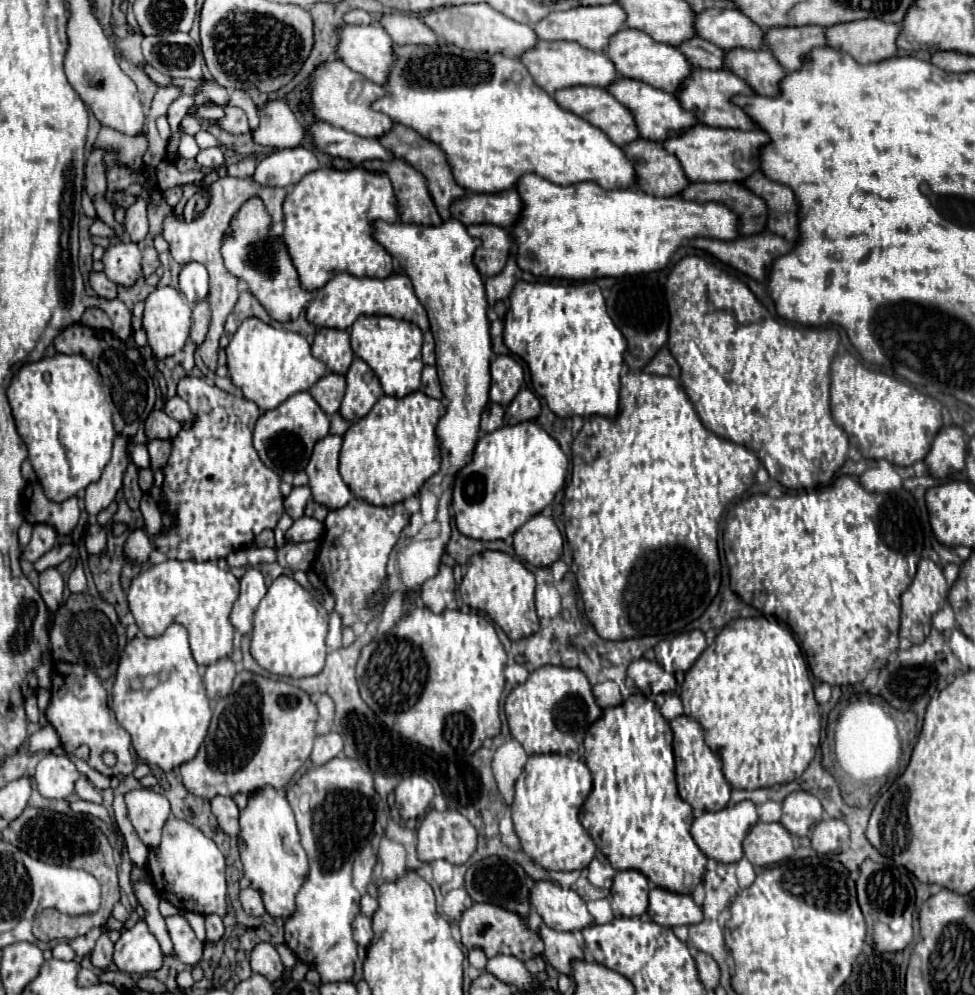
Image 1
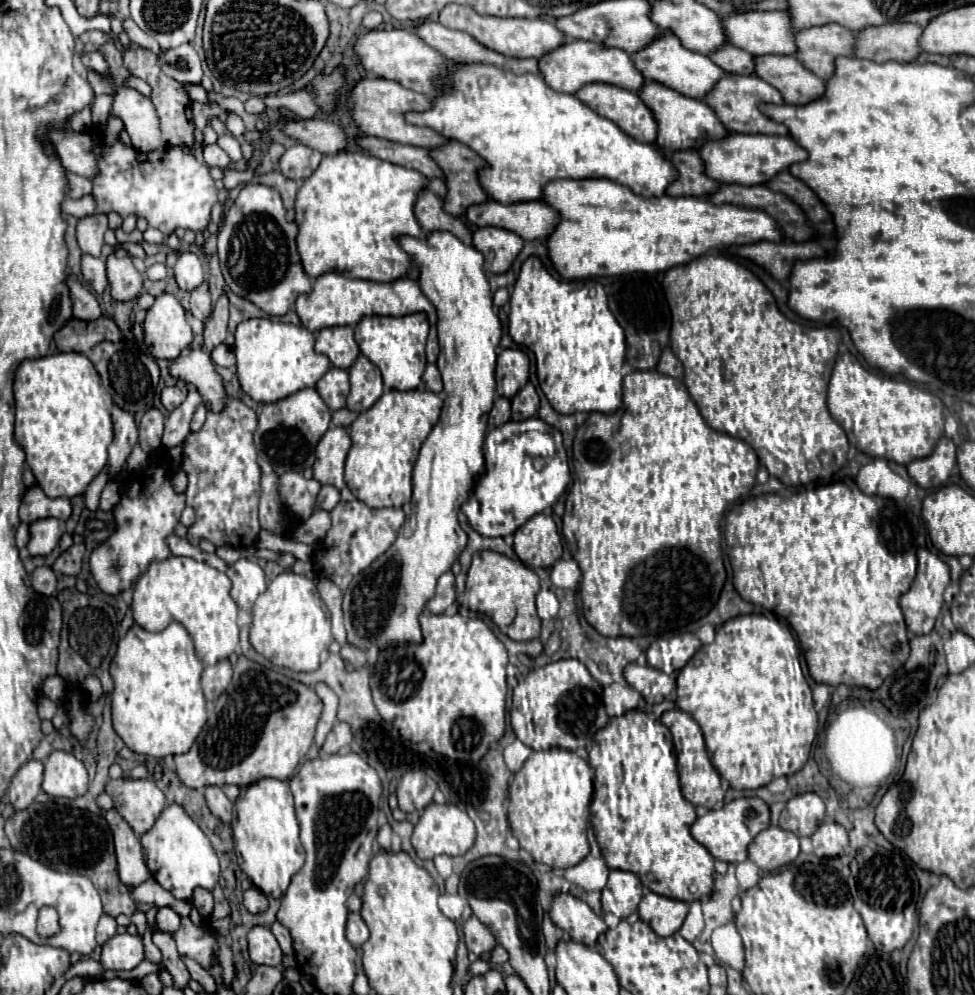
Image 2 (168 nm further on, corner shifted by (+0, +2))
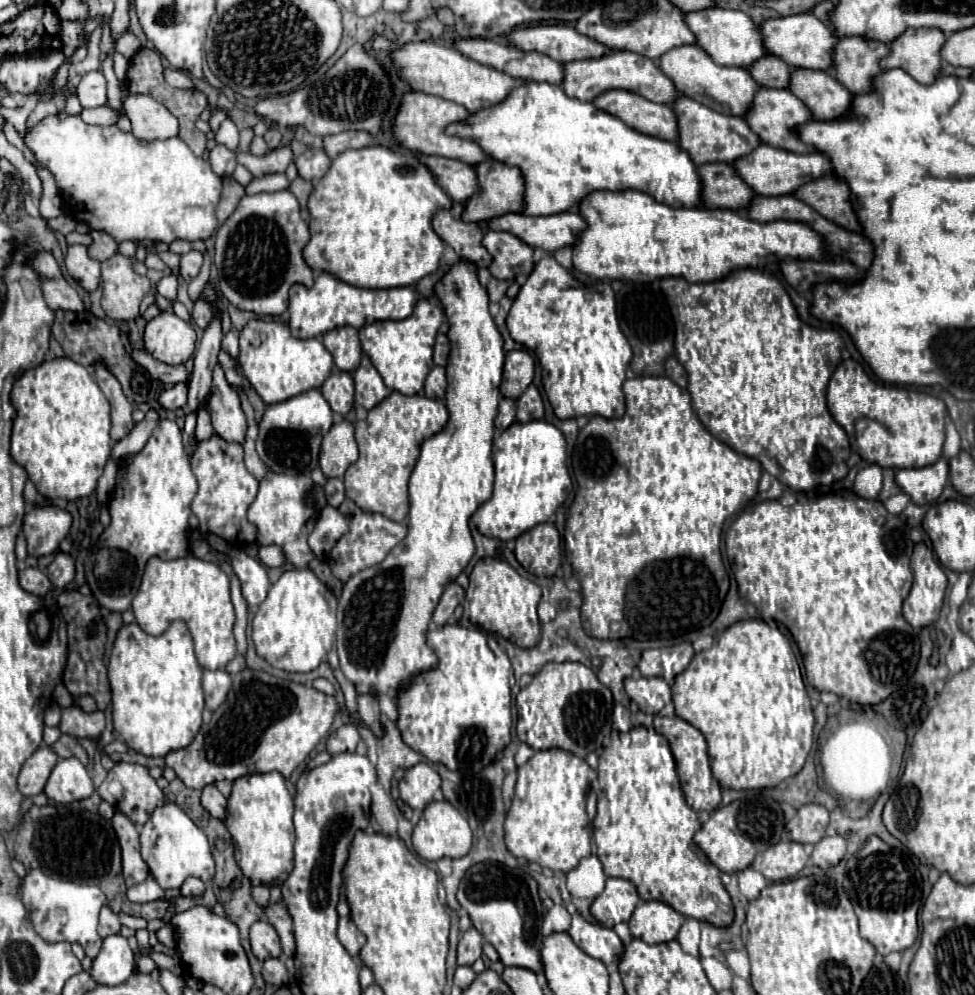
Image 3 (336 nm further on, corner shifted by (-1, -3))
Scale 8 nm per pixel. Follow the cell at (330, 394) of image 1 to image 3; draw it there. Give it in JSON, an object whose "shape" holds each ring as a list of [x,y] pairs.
{"shape":[[[335,369],[321,385],[321,395],[329,399],[329,407],[333,407],[337,417],[345,417],[353,409],[353,377]]]}

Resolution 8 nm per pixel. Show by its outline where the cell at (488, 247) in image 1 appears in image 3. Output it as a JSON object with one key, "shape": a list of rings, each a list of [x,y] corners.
{"shape":[[[487,231],[483,237],[483,247],[493,255],[493,263],[487,269],[495,279],[515,279],[519,273],[529,273],[533,269],[533,249],[511,233]]]}

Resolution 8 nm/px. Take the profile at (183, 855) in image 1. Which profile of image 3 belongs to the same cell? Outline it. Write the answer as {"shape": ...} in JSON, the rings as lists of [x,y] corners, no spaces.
{"shape":[[[175,803],[157,807],[151,819],[145,823],[141,831],[141,855],[147,861],[151,875],[163,889],[179,889],[189,877],[209,881],[215,875],[215,861],[205,833]]]}

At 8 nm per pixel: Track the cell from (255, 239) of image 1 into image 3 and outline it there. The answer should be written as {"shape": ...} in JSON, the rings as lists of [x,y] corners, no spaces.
{"shape":[[[275,191],[275,193],[245,195],[215,237],[215,265],[219,269],[221,293],[231,305],[243,311],[253,311],[257,315],[275,315],[275,317],[283,315],[289,305],[289,287],[293,283],[301,283],[305,287],[313,285],[313,271],[307,267],[301,255],[307,241],[309,241],[309,229],[299,215],[299,203],[293,193]]]}

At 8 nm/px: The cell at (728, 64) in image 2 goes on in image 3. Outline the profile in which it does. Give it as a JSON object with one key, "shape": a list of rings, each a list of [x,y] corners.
{"shape":[[[765,55],[765,59],[757,59],[757,63],[753,63],[753,67],[747,67],[747,71],[761,87],[783,89],[787,87],[789,81],[789,67],[773,55]]]}

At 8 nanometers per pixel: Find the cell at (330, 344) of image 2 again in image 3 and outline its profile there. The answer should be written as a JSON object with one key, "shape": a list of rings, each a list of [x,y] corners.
{"shape":[[[339,327],[323,335],[325,349],[333,355],[335,365],[341,371],[355,371],[361,361],[361,345],[357,337],[357,329],[353,327]]]}

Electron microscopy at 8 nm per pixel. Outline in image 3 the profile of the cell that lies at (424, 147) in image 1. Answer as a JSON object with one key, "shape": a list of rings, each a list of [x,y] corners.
{"shape":[[[485,159],[485,163],[477,163],[477,165],[471,165],[471,167],[477,171],[479,191],[477,191],[477,195],[473,195],[465,203],[465,211],[463,211],[461,219],[479,223],[479,221],[489,221],[491,217],[509,213],[509,211],[513,211],[513,213],[521,211],[521,205],[523,205],[523,177],[521,177],[517,167],[499,163],[495,159]]]}

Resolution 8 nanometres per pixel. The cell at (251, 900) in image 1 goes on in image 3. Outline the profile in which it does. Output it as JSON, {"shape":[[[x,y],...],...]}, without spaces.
{"shape":[[[277,903],[277,905],[267,905],[265,909],[265,917],[267,921],[275,927],[279,939],[281,939],[281,947],[283,947],[283,955],[285,957],[293,957],[295,953],[295,938],[293,935],[293,921],[285,909],[283,903]]]}

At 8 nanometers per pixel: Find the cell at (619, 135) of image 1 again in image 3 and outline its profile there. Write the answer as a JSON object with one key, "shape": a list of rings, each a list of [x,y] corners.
{"shape":[[[605,91],[593,103],[601,111],[609,111],[619,119],[625,119],[629,127],[641,131],[643,135],[653,135],[665,141],[677,141],[677,121],[669,105],[653,103],[631,91]]]}

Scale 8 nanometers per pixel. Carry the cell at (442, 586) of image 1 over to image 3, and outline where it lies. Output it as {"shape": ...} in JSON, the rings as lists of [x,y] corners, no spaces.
{"shape":[[[455,581],[445,587],[445,591],[439,599],[439,605],[433,611],[433,623],[437,623],[437,625],[447,623],[447,619],[453,615],[457,605],[459,605],[459,593],[461,593],[461,587]]]}

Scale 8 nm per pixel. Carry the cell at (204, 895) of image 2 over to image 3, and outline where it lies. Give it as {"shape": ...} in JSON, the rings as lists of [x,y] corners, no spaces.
{"shape":[[[189,877],[189,879],[181,885],[179,891],[181,891],[183,897],[195,897],[195,899],[199,899],[199,897],[203,897],[203,893],[205,893],[205,883],[203,883],[201,879]]]}

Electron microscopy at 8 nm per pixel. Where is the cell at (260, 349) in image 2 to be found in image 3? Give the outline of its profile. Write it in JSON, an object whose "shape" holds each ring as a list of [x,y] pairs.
{"shape":[[[253,319],[241,329],[239,363],[243,375],[267,405],[281,403],[301,391],[319,389],[333,369],[333,357],[323,347],[321,339],[297,339],[287,325],[263,319]]]}

